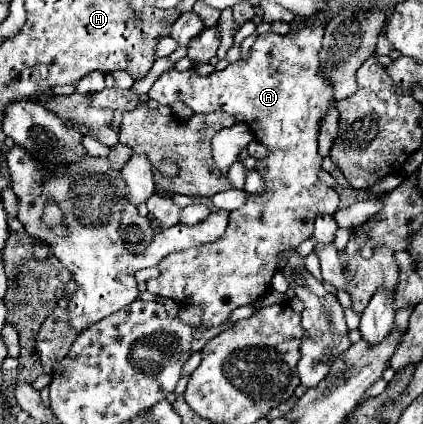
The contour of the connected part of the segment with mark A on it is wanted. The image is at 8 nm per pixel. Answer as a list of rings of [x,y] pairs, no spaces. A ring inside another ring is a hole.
[[[309,24],[299,30],[293,30],[285,36],[267,32],[259,34],[255,44],[249,50],[249,58],[241,58],[229,64],[223,72],[213,72],[211,76],[201,76],[193,68],[187,72],[169,70],[165,72],[149,90],[149,98],[163,104],[173,106],[175,102],[183,102],[195,114],[211,114],[223,110],[231,116],[243,116],[243,122],[253,132],[255,140],[267,146],[269,156],[257,160],[257,170],[265,178],[265,194],[263,196],[247,196],[247,202],[233,210],[229,216],[229,224],[225,234],[211,244],[201,244],[195,248],[187,248],[181,252],[173,252],[159,262],[161,274],[155,280],[147,280],[147,290],[151,294],[159,294],[171,298],[179,304],[203,304],[203,326],[219,326],[225,322],[231,310],[239,306],[251,304],[255,298],[263,296],[271,288],[271,276],[277,270],[277,256],[287,246],[297,248],[303,240],[313,234],[313,218],[317,214],[333,214],[339,204],[339,194],[319,182],[321,172],[321,156],[317,152],[317,134],[321,120],[333,106],[333,86],[319,72],[319,52],[325,28],[321,24]]]

